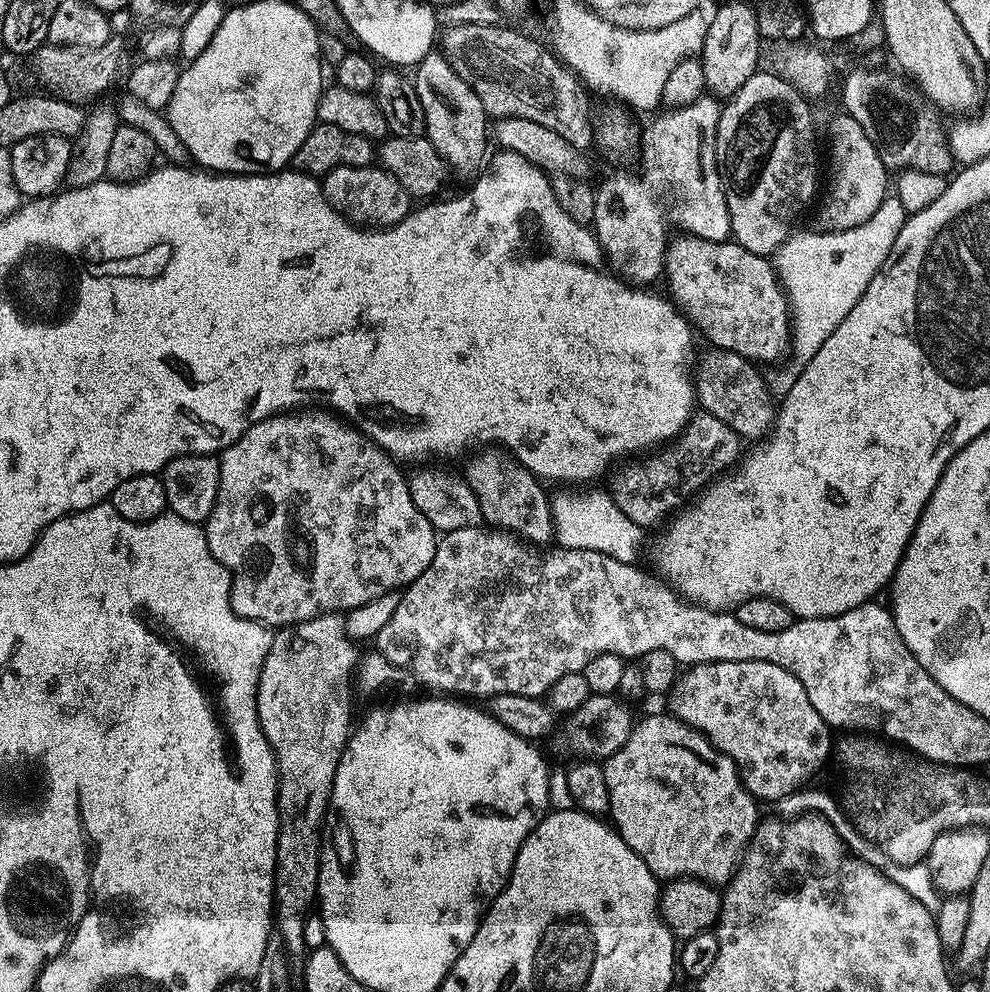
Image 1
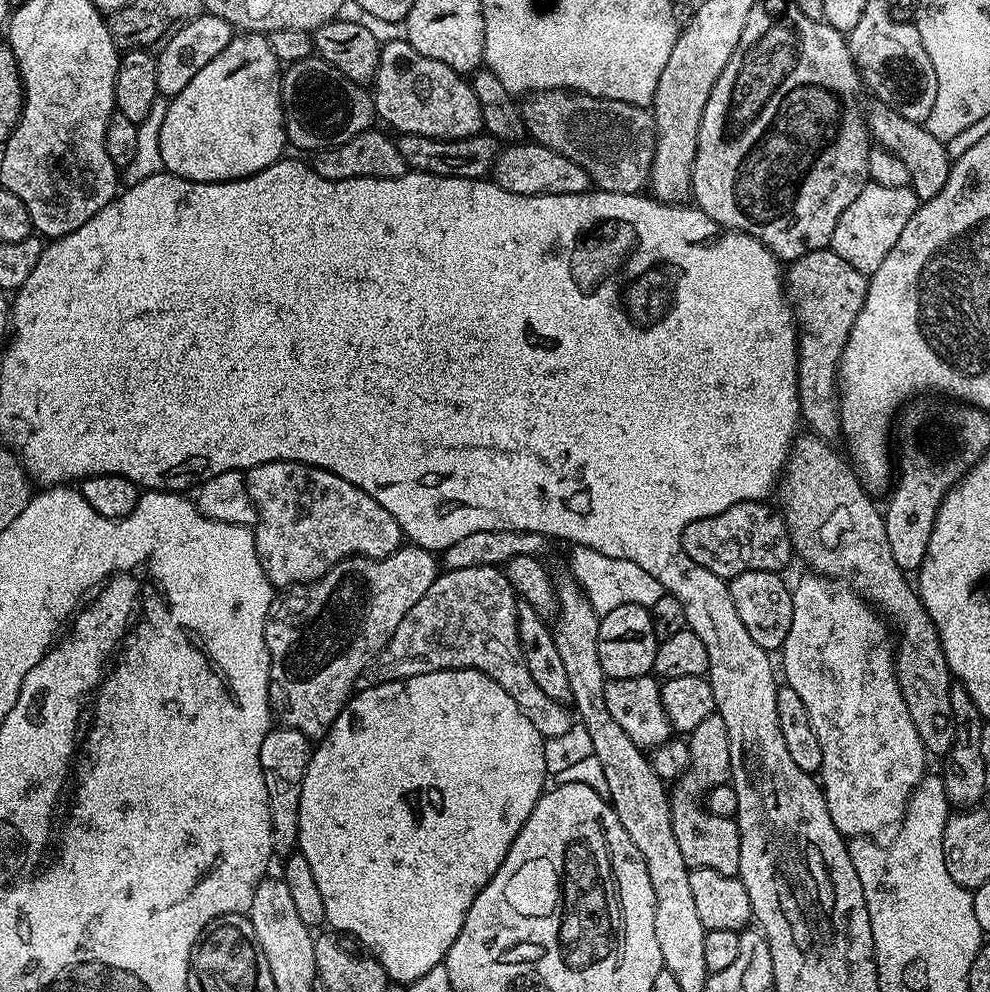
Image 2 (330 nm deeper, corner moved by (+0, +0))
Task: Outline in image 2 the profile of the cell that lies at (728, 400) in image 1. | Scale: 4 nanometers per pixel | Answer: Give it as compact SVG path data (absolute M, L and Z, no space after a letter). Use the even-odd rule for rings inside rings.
M815 434L797 435L792 441L792 451L784 463L782 479L778 484L780 504L784 523L788 525L788 537L797 557L800 556L809 564L813 573L829 576L859 592L867 603L875 606L885 617L892 616L891 623L896 623L898 643L895 645L896 677L902 690L902 698L910 710L910 718L914 718L914 730L918 730L918 738L924 744L925 753L932 752L940 758L947 757L954 746L954 718L950 710L950 686L954 682L952 671L948 668L946 654L942 650L942 642L930 614L920 601L920 593L909 577L894 562L894 550L890 550L890 538L886 538L884 513L871 500L869 489L862 483L857 469L847 459L843 460L832 449L833 445Z

